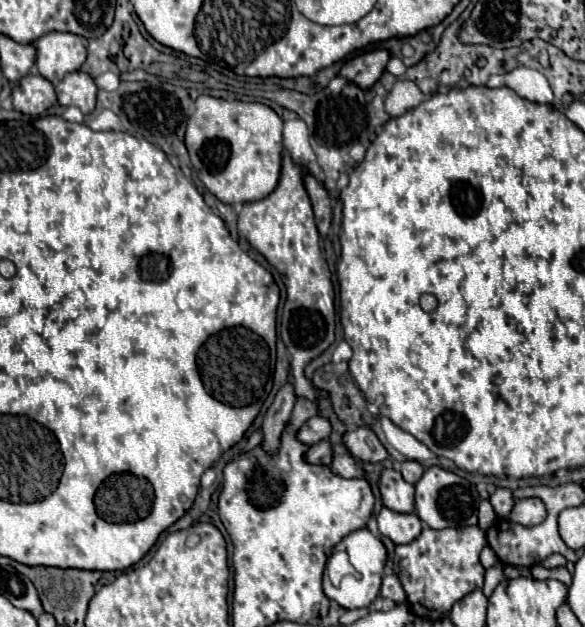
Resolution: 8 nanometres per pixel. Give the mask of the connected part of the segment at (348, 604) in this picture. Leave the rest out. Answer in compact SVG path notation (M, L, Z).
M360 528L360 530L354 530L352 534L348 534L338 546L336 550L340 552L346 552L350 556L350 562L352 566L356 568L356 572L360 574L360 578L354 578L354 576L346 576L342 578L340 586L336 588L330 580L328 580L328 574L324 572L324 592L330 600L336 600L340 606L348 608L348 610L354 610L354 608L364 608L368 604L374 602L374 598L378 596L380 592L380 582L382 582L382 572L384 572L384 564L388 560L388 552L386 552L386 546L382 544L380 538L376 538L368 528Z

